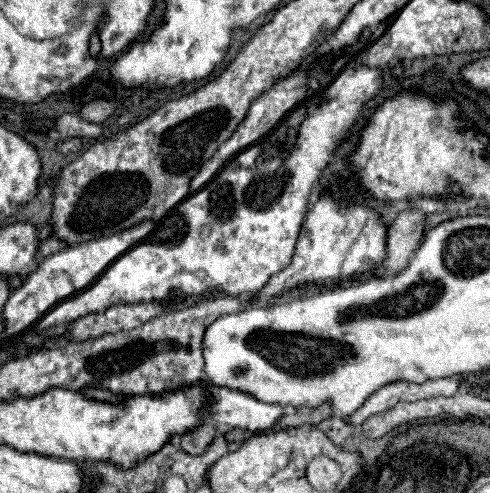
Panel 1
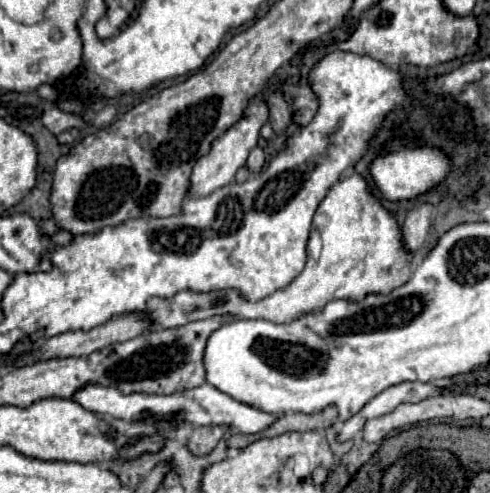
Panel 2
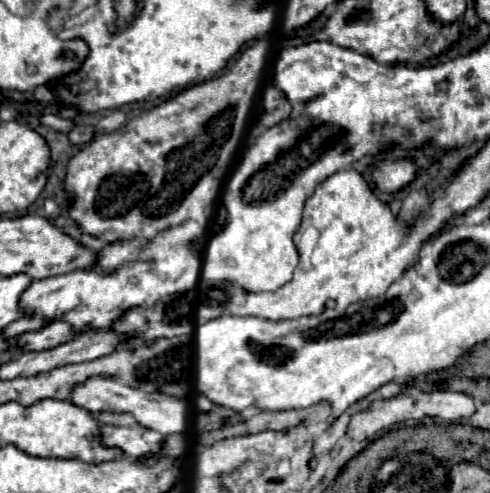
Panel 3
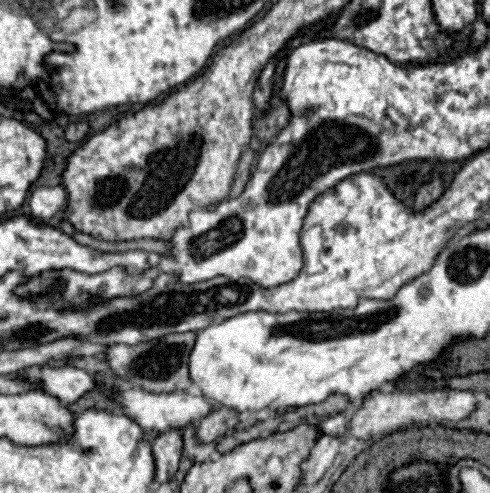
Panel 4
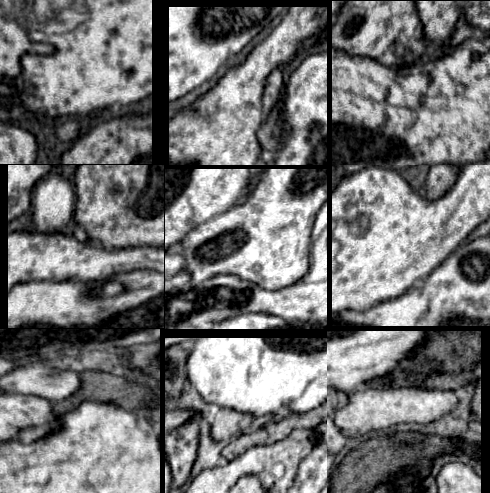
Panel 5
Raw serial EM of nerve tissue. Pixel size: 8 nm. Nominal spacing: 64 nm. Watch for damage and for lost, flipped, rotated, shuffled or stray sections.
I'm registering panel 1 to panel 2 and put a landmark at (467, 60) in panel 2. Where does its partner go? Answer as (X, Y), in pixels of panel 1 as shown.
(463, 55)

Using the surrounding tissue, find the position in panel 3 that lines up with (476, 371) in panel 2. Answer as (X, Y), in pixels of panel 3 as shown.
(467, 369)

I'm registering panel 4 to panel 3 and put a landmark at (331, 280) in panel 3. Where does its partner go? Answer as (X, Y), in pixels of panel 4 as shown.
(340, 279)

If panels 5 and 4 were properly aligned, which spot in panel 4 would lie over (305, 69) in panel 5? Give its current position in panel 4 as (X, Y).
(297, 54)

